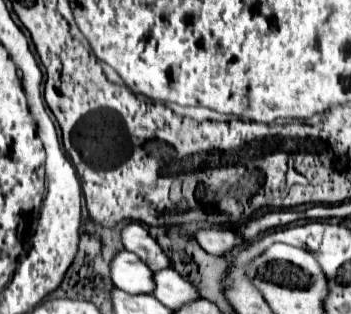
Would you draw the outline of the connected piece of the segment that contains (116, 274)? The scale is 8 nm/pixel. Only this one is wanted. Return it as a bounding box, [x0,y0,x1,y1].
[111,249,155,295]

